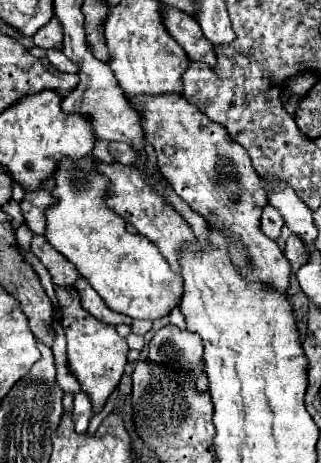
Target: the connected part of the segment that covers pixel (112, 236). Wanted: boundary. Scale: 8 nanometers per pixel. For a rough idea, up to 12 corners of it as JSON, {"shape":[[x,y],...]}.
{"shape":[[94,158],[54,174],[46,240],[106,306],[158,320],[182,298],[160,250],[106,206]]}

